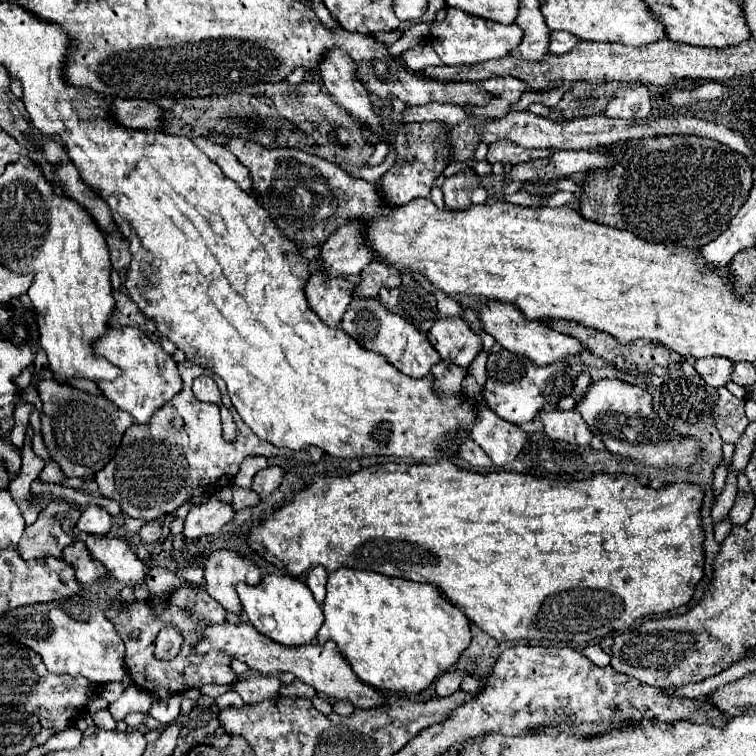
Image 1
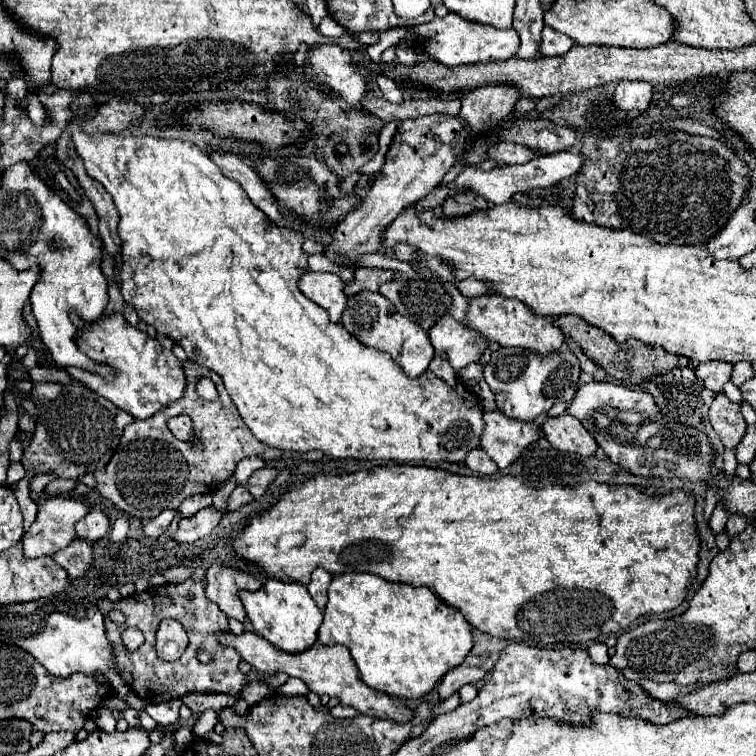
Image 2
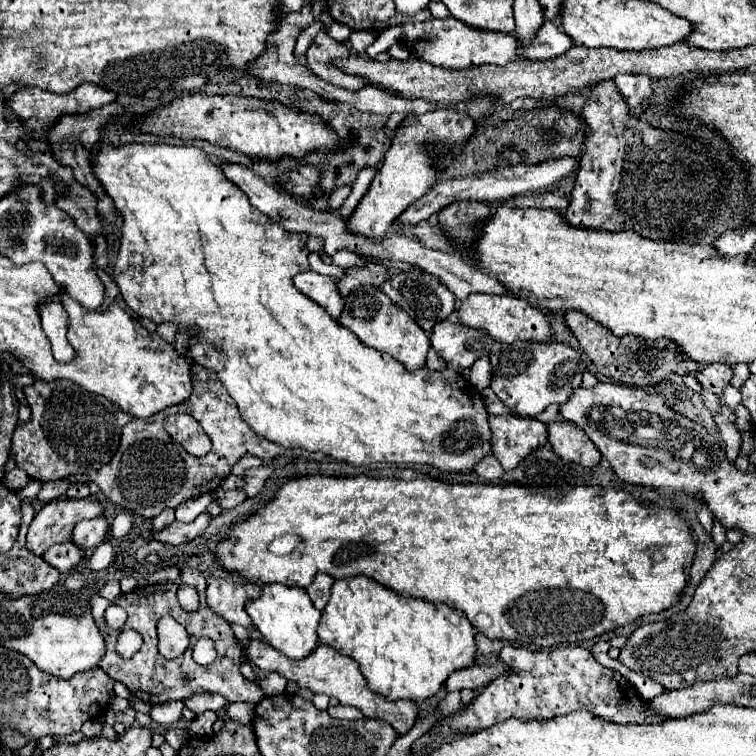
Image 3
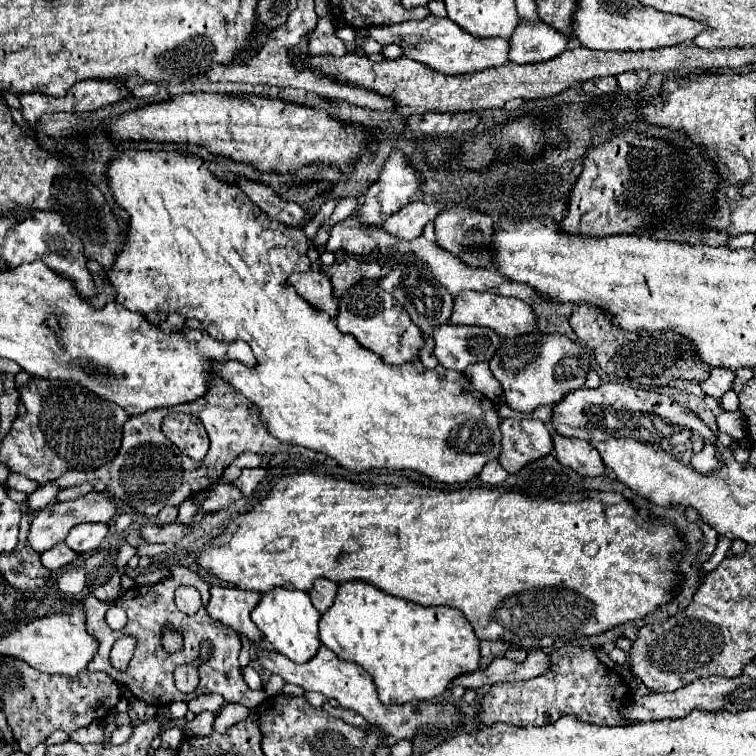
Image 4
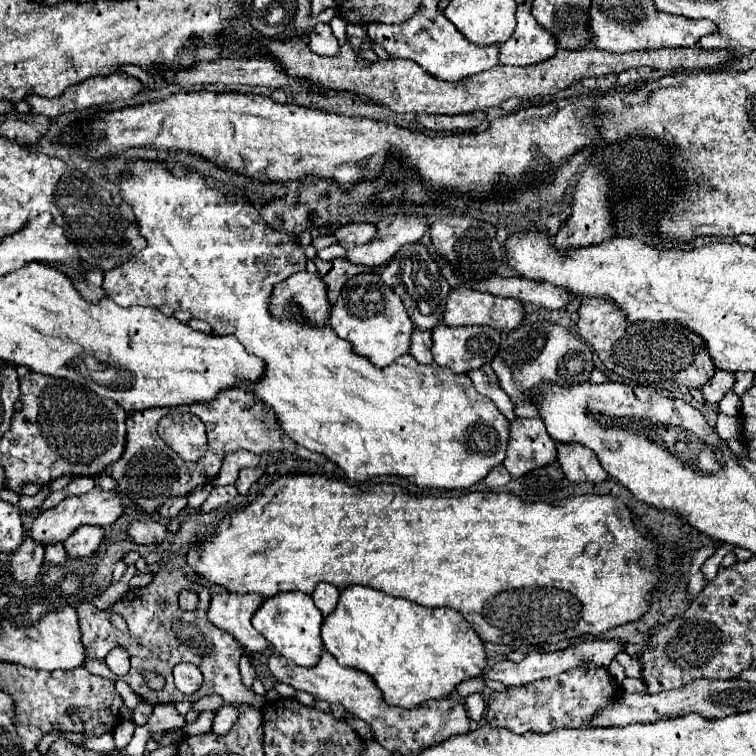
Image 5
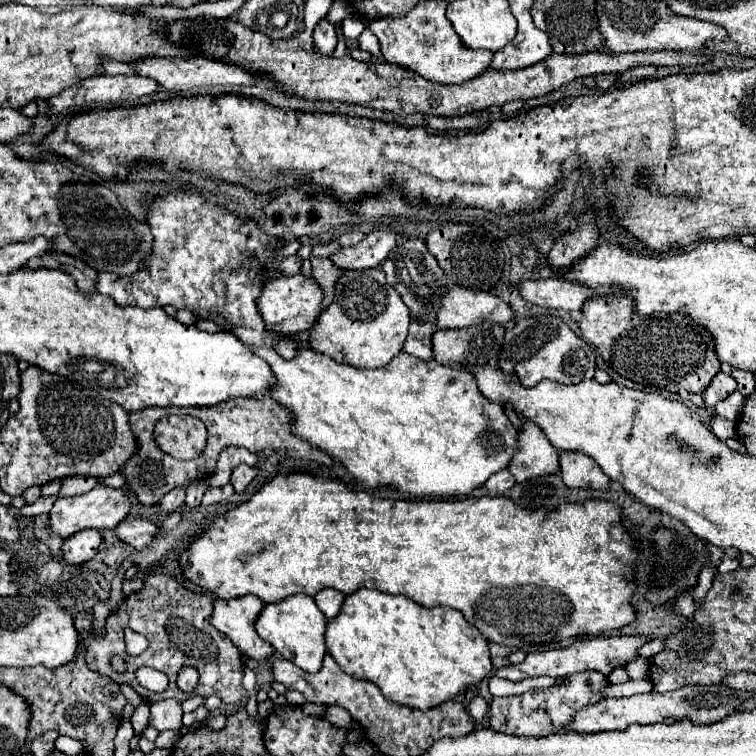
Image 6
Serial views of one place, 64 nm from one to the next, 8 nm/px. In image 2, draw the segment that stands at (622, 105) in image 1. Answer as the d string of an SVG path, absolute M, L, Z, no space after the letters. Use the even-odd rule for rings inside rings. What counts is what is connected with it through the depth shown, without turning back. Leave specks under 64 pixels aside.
M618 80L612 94L614 106L628 114L644 112L650 104L650 98L652 98L652 86L642 80Z

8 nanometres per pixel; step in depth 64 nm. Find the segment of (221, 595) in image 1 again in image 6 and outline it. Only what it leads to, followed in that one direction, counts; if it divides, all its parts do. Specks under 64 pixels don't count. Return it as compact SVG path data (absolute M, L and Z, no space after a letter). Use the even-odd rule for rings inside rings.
M242 596L240 600L216 600L212 612L212 626L224 632L242 654L254 660L268 660L274 648L262 640L254 628L264 602L256 596Z

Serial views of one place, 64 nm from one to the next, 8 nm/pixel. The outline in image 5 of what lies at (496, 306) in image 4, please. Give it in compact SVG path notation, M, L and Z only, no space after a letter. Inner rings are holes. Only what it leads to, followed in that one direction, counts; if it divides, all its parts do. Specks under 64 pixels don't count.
M468 286L454 288L448 294L444 324L446 326L470 326L484 324L500 332L518 328L524 322L522 304L514 298L500 298L488 292L478 292Z

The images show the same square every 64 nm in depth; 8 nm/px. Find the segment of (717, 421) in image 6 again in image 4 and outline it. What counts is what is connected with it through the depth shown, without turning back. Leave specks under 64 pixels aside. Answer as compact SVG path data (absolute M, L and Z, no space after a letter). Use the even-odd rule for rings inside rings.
M740 410L736 412L722 412L718 416L718 432L726 434L728 438L740 442L746 436L746 422Z

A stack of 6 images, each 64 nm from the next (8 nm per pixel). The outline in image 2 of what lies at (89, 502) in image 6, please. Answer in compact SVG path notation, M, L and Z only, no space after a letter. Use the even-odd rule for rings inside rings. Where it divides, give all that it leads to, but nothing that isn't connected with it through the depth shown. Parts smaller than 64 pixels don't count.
M54 496L48 498L38 510L36 520L24 534L24 554L30 558L52 556L66 548L74 538L74 524L90 512L90 504L80 498Z

